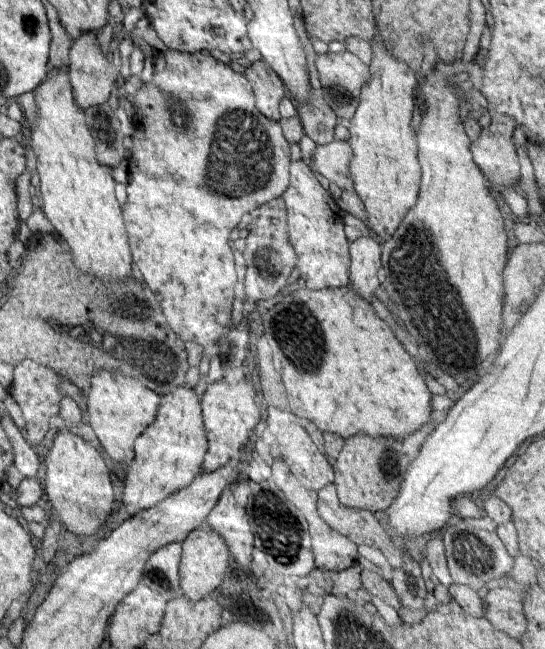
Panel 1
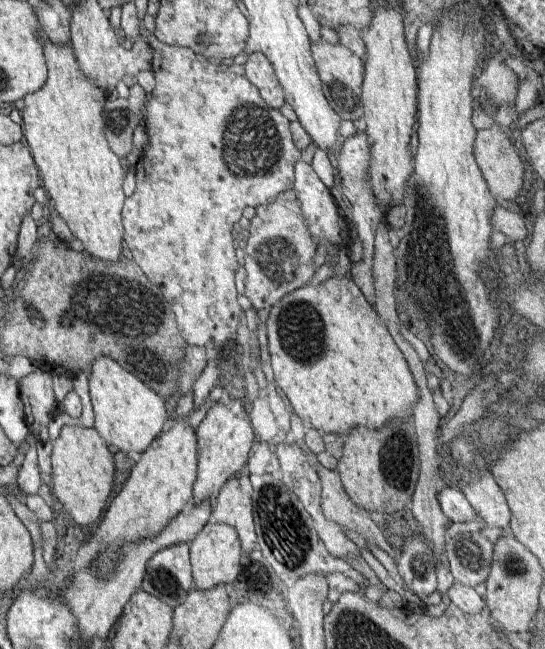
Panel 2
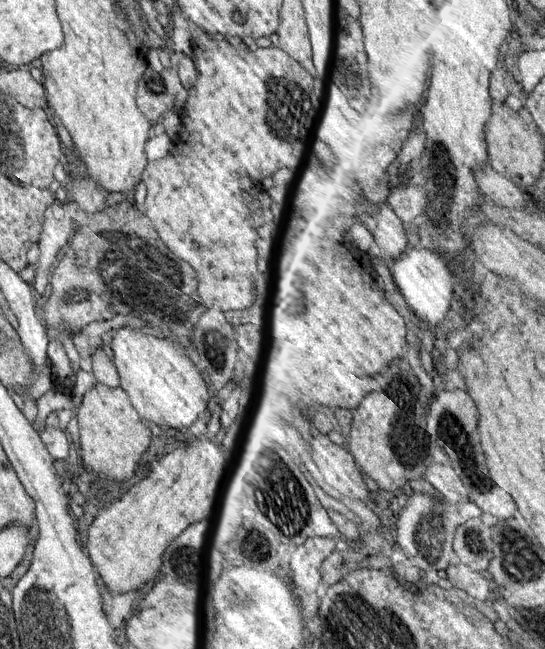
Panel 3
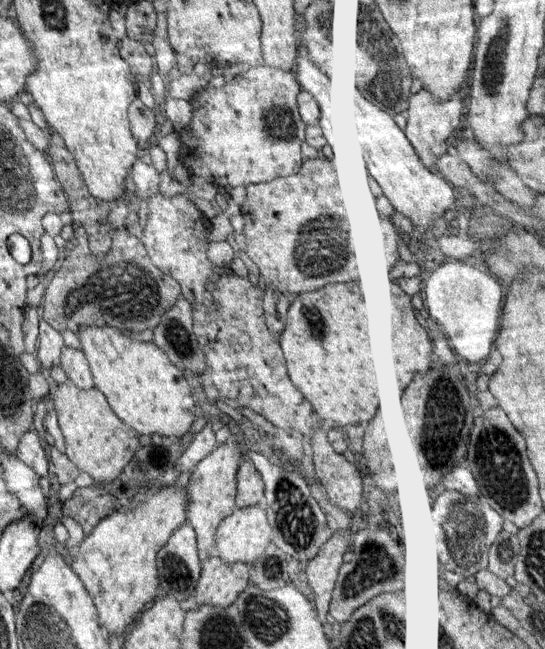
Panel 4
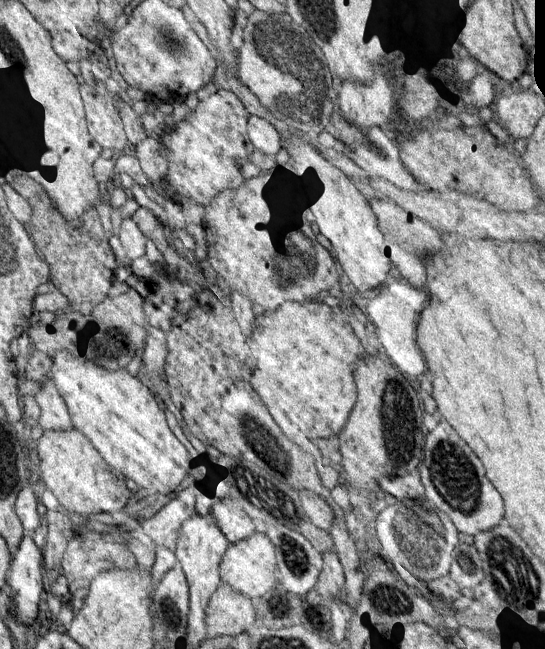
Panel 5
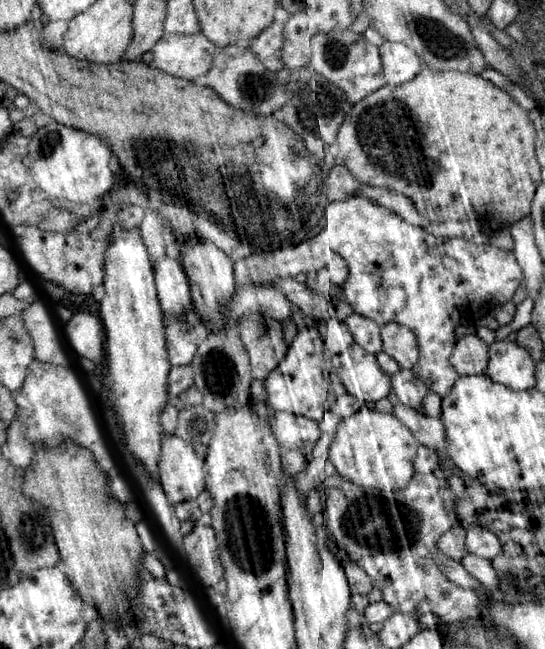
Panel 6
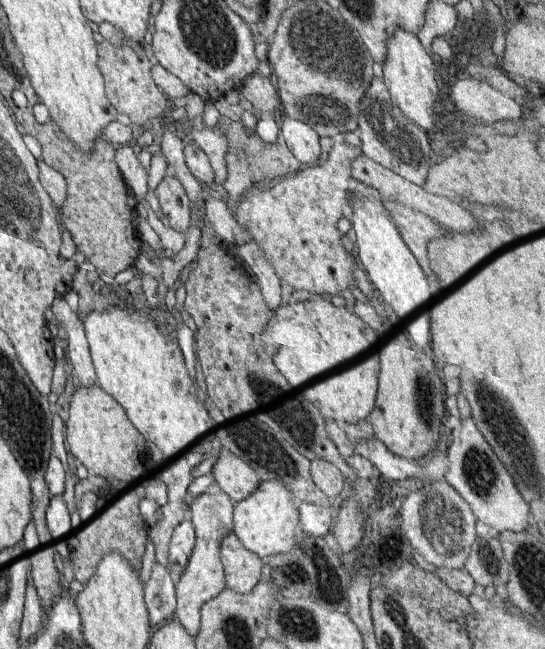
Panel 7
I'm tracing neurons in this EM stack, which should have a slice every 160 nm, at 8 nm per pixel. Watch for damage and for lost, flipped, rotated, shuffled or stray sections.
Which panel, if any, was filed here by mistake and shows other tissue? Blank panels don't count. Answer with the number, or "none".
6

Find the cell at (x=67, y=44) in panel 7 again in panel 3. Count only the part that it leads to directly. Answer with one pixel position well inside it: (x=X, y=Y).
(x=91, y=81)

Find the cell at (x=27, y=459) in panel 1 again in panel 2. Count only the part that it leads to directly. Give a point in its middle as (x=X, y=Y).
(x=4, y=404)

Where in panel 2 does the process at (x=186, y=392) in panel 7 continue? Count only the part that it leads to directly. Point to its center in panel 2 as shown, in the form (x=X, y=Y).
(x=129, y=415)

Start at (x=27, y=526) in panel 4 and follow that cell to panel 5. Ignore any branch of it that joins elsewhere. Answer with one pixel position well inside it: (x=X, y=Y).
(x=26, y=585)

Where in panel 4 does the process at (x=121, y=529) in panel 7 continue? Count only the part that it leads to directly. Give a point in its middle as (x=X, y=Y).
(x=88, y=505)

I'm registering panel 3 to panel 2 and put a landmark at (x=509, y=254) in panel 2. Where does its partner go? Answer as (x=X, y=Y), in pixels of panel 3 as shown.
(x=513, y=228)

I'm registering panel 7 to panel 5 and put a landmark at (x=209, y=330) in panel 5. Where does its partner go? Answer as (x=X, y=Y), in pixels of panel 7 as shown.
(x=220, y=301)

